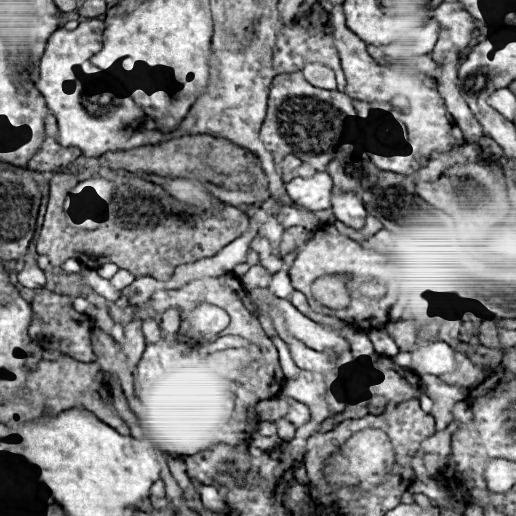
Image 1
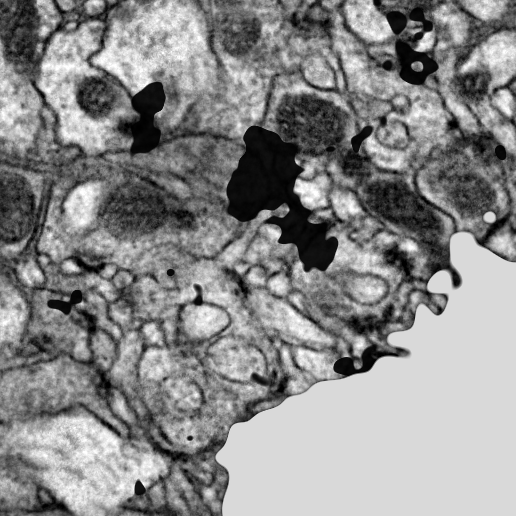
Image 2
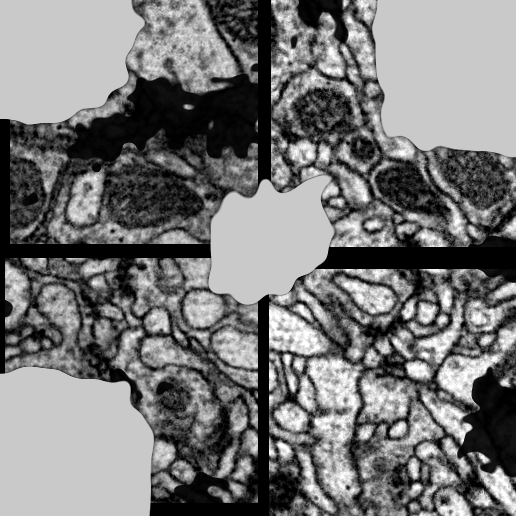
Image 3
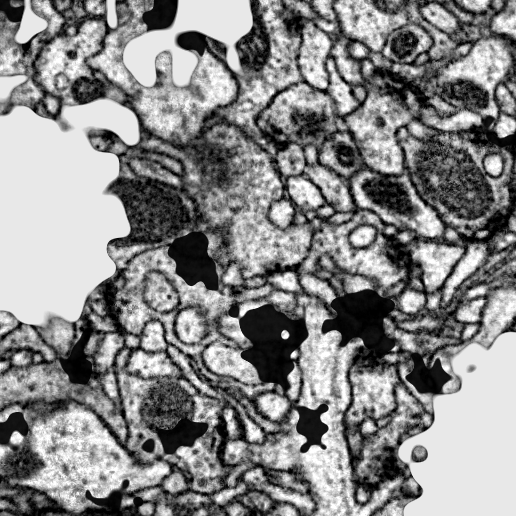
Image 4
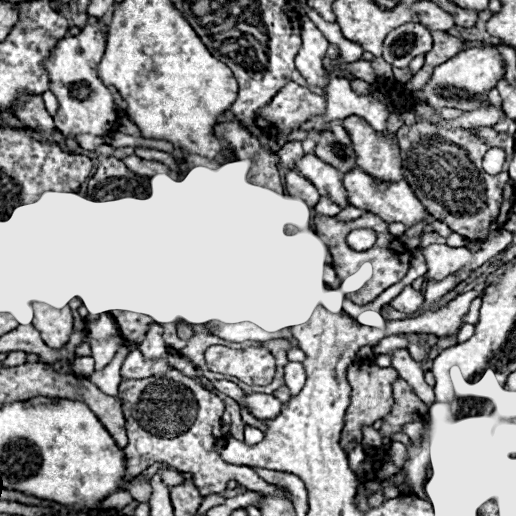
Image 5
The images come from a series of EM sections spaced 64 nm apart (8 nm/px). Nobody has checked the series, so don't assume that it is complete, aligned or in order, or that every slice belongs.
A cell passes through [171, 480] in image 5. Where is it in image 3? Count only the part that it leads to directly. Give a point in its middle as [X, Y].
[183, 471]

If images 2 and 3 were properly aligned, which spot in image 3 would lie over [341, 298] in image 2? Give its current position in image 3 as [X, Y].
[352, 309]

